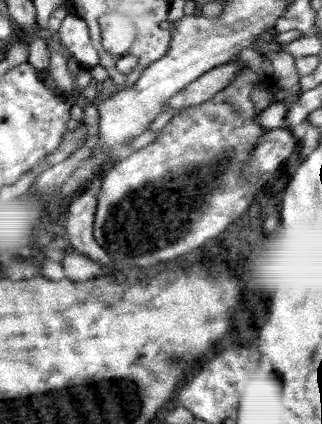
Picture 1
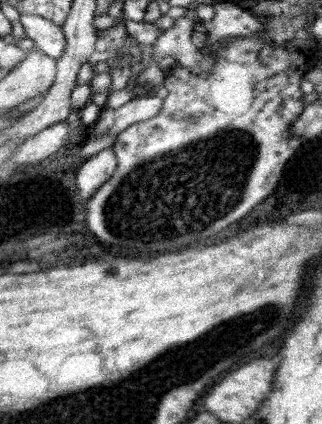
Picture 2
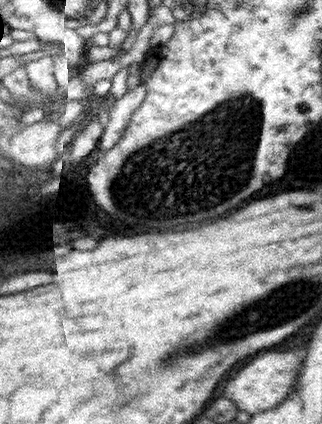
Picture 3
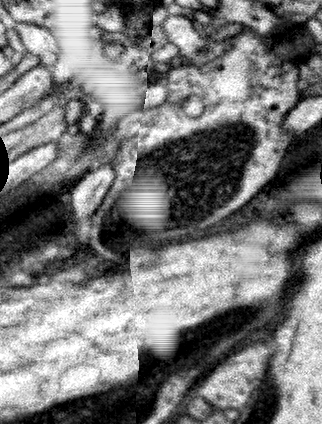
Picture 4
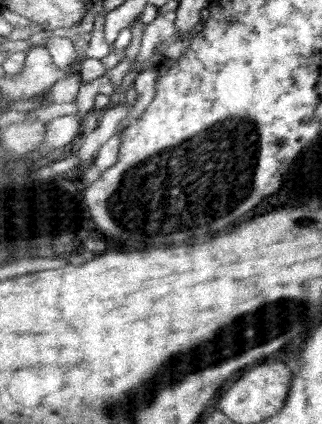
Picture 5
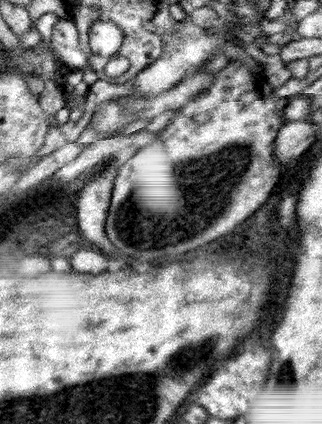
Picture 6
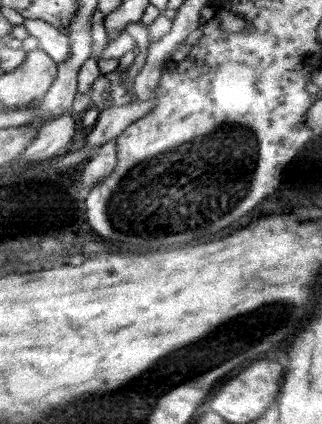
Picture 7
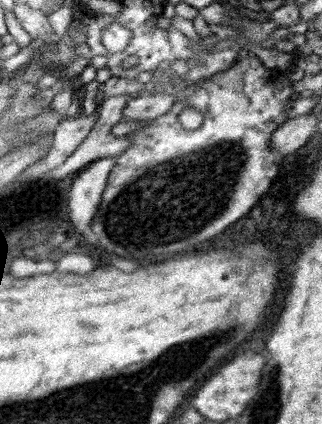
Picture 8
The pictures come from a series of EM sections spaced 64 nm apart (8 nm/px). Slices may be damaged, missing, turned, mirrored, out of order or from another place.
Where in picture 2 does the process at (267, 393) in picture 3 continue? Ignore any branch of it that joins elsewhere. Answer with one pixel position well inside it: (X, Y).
(238, 396)

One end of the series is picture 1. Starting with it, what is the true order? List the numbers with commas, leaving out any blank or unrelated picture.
1, 6, 8, 4, 2, 7, 5, 3

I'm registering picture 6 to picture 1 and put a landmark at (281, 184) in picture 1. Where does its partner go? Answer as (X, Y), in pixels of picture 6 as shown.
(292, 181)

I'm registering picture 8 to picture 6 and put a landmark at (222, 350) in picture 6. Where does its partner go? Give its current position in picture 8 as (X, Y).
(211, 353)

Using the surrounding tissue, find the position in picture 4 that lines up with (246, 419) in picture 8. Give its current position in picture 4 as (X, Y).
(248, 407)

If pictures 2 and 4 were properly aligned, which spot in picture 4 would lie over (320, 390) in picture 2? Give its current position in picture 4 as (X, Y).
(321, 378)

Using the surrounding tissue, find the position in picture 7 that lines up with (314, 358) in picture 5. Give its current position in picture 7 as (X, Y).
(314, 358)

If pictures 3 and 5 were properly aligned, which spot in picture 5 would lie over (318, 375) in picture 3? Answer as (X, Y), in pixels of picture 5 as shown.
(318, 389)

